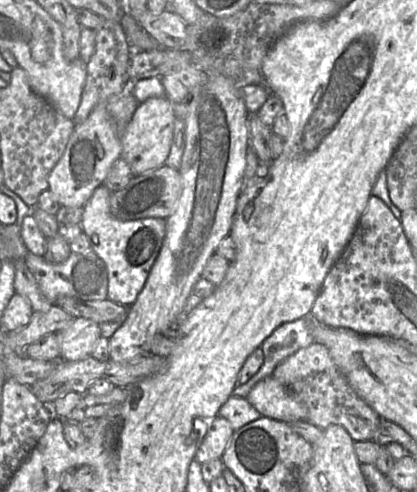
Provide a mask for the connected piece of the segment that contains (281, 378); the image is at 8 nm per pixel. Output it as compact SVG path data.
M314 341L308 347L299 349L283 360L272 376L307 406L306 421L309 423L321 429L332 424L340 425L354 442L374 438L382 418L353 390L323 344Z

